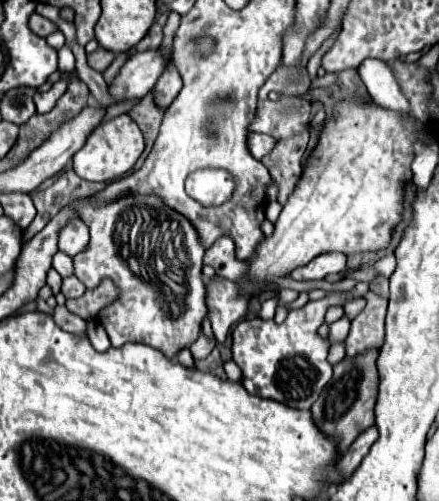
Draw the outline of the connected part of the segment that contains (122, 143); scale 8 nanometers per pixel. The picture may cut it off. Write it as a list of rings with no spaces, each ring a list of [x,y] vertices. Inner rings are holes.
[[[125,113],[101,123],[85,141],[85,145],[73,155],[73,169],[85,181],[113,181],[123,177],[143,153],[143,133],[139,125]]]

